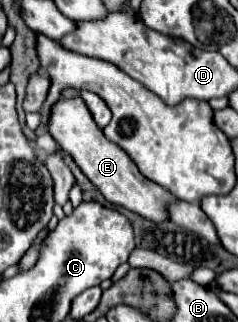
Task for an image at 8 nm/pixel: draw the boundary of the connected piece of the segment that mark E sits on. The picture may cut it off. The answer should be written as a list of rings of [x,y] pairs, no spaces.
[[[81,97],[59,99],[51,107],[47,127],[49,127],[51,137],[57,141],[57,145],[61,145],[61,149],[73,157],[77,167],[103,193],[103,197],[109,203],[121,205],[129,211],[135,211],[141,217],[149,217],[151,221],[169,219],[167,217],[167,207],[169,207],[171,201],[175,201],[175,197],[169,191],[165,191],[163,187],[159,187],[157,183],[145,179],[139,173],[137,165],[129,159],[129,155],[121,147],[113,145],[103,135],[103,131],[93,121],[93,115],[89,113],[89,109],[87,109],[87,105]]]

